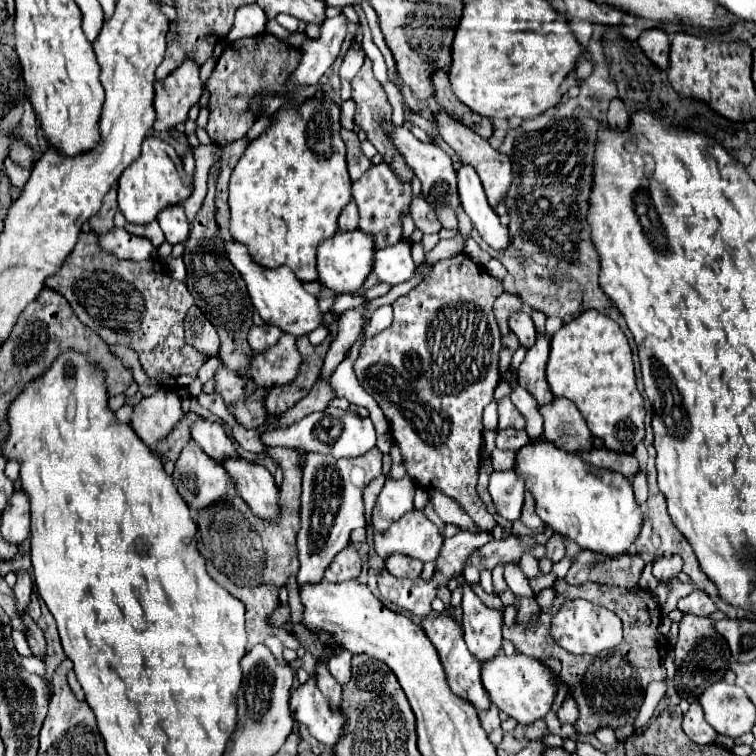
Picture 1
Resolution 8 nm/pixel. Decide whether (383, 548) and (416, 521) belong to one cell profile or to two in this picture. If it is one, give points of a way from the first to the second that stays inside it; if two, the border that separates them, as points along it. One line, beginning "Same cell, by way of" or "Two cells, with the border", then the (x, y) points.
Same cell, by way of (405, 542)

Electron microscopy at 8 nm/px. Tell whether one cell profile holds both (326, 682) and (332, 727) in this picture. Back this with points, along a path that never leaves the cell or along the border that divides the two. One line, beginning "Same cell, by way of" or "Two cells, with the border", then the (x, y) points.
Two cells, with the border (315, 674), (317, 674), (317, 684), (322, 695), (330, 702), (333, 710), (339, 710)

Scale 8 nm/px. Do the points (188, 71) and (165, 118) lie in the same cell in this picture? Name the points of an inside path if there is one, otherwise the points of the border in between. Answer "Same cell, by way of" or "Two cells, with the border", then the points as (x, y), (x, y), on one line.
Same cell, by way of (177, 95), (173, 111), (170, 119)

